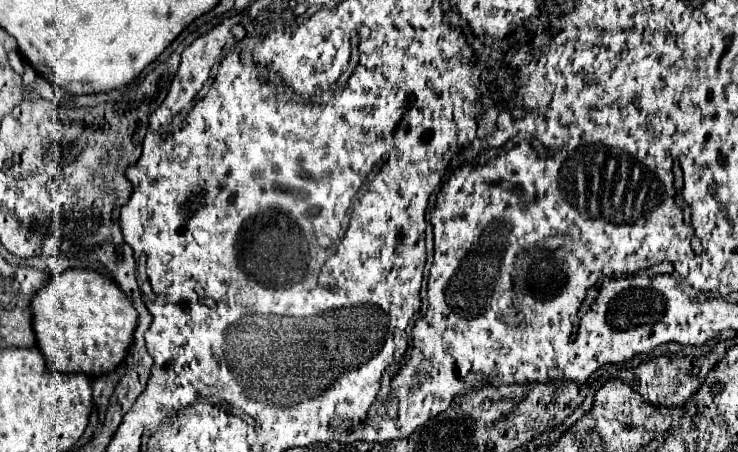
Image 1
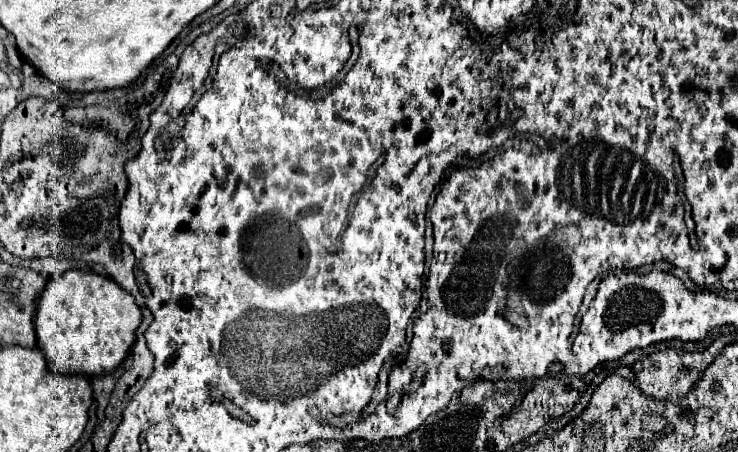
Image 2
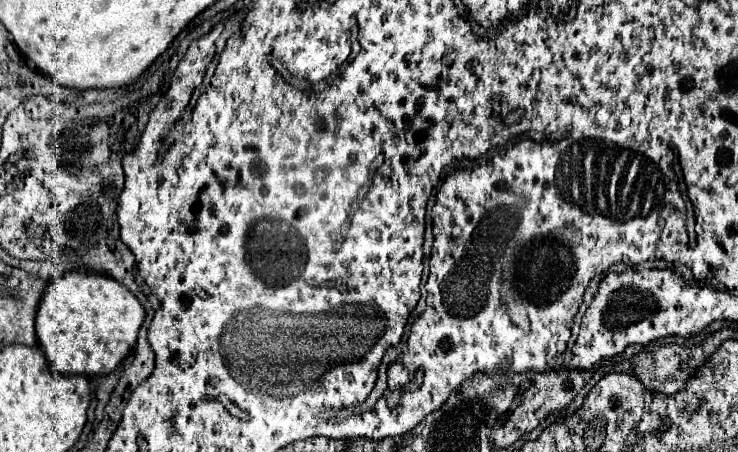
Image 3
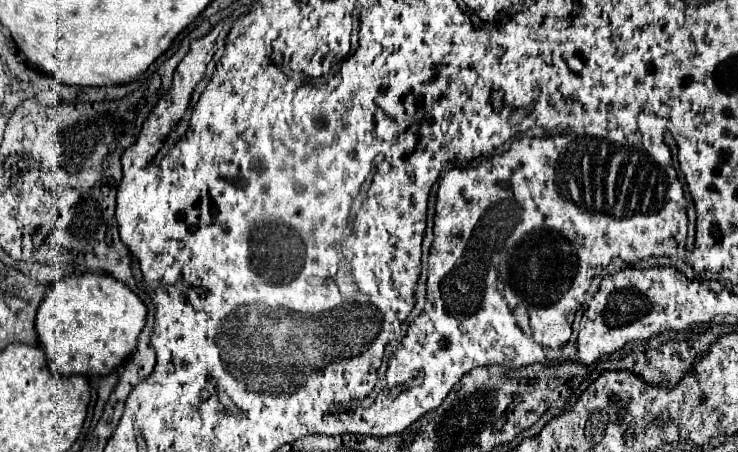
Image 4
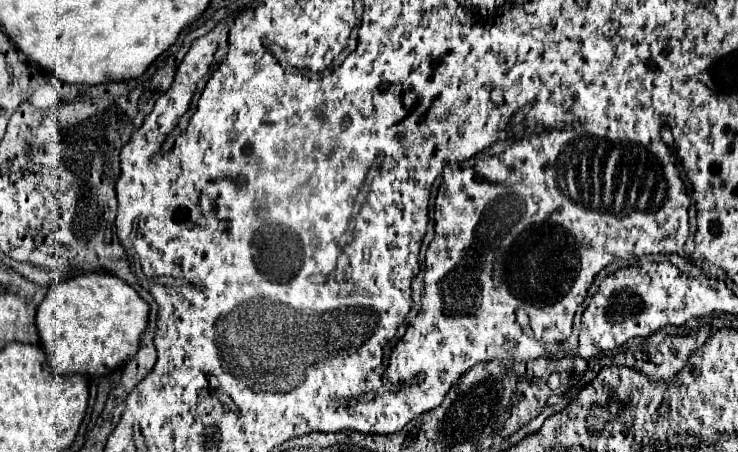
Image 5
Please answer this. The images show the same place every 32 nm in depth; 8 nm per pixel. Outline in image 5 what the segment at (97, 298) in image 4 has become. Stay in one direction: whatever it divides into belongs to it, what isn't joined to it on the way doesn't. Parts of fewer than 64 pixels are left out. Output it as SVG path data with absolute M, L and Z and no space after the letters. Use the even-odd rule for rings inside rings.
M88 272L54 284L38 308L36 326L40 343L56 374L106 376L126 364L140 348L140 336L148 326L150 306L124 280Z

